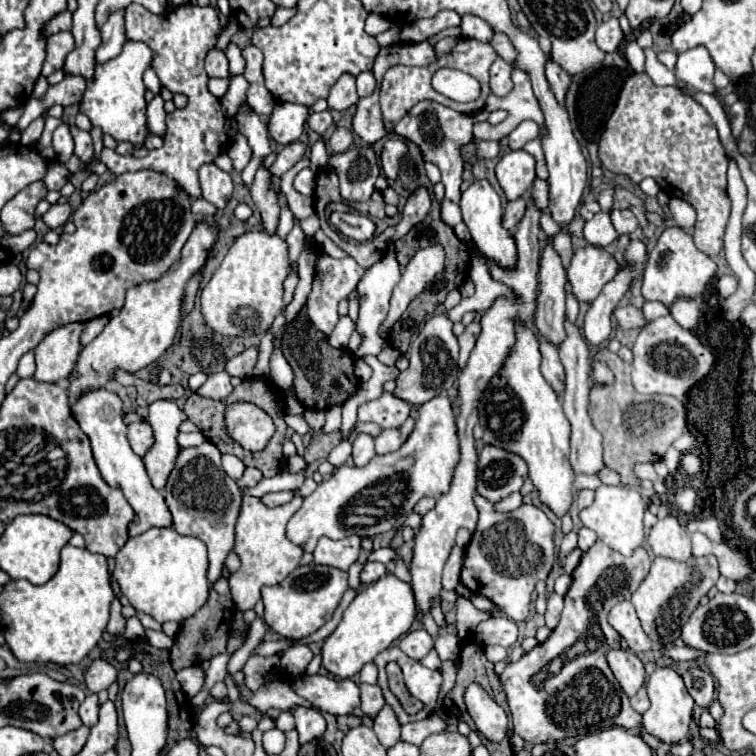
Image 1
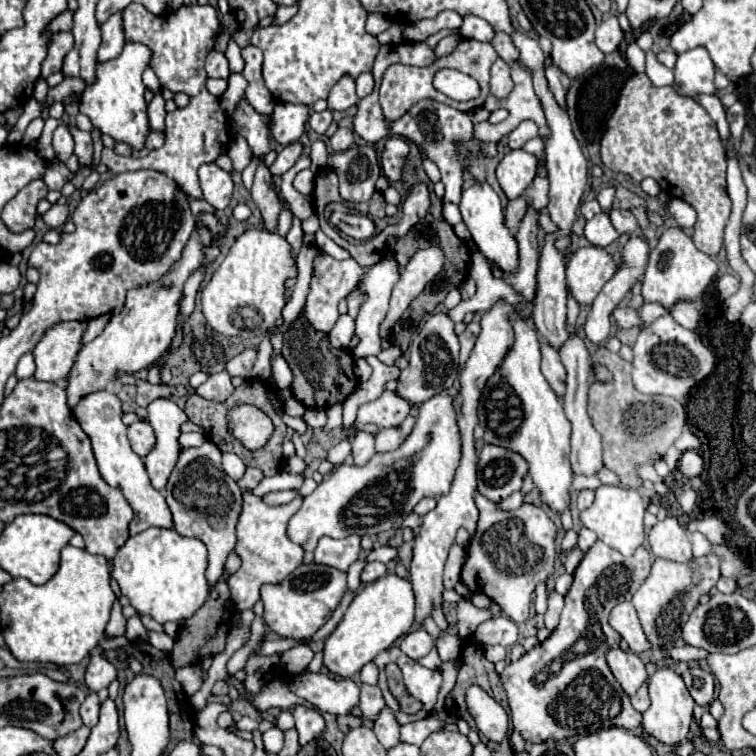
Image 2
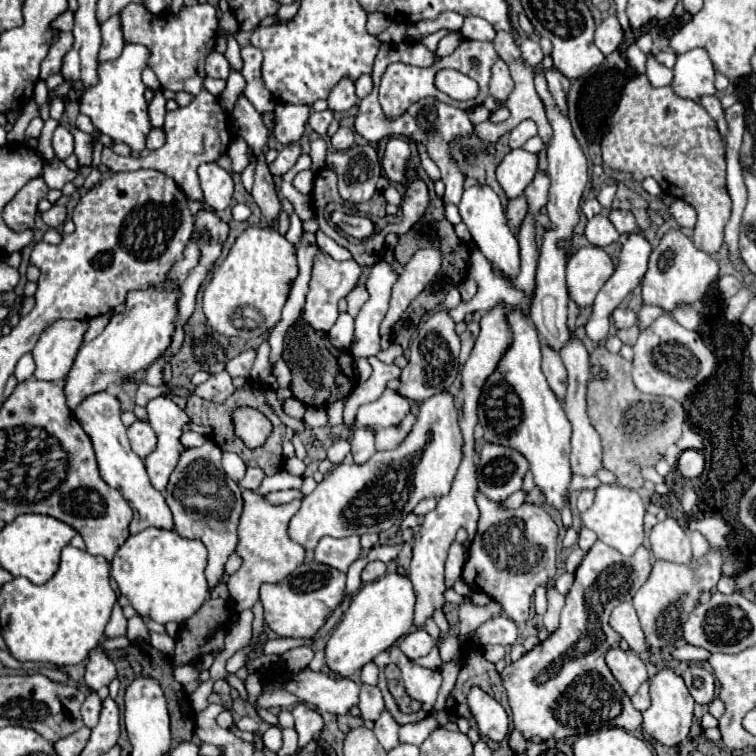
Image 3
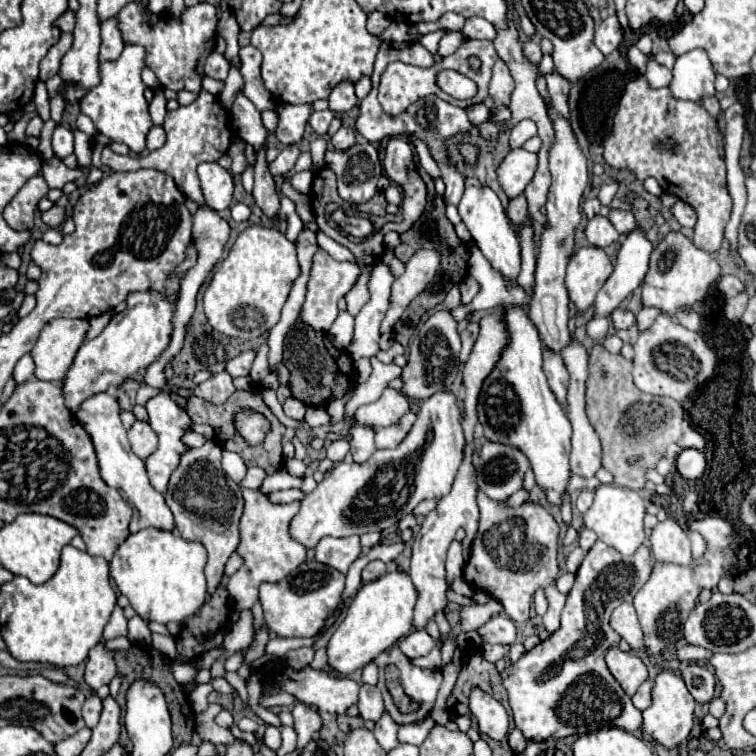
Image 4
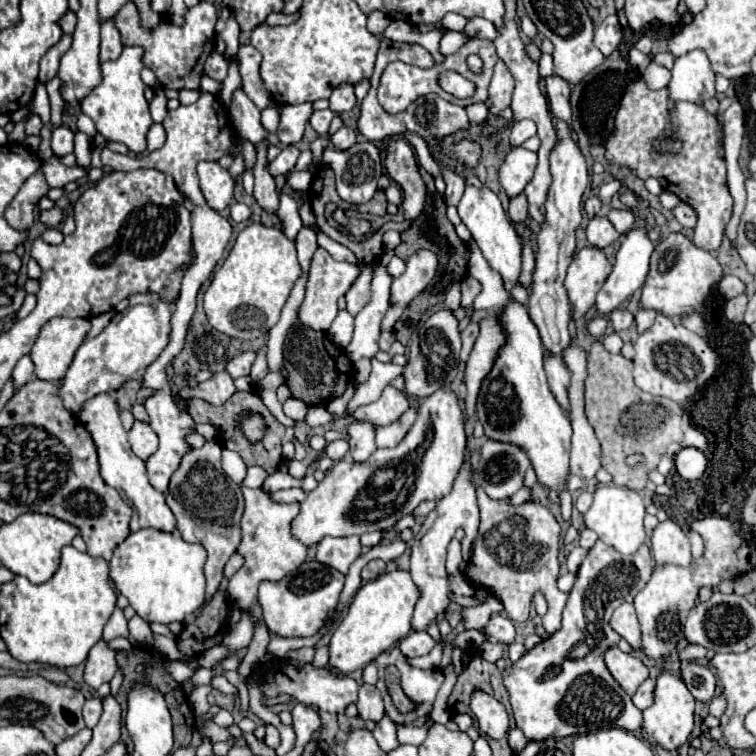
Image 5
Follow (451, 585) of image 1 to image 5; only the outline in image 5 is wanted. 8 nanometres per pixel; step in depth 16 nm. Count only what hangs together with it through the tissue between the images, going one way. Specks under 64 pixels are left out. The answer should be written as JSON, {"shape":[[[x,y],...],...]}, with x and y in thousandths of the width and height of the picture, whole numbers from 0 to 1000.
{"shape":[[[598,714],[593,722],[593,741],[590,741],[590,757],[593,762],[606,762],[608,757],[608,746],[611,746],[611,728],[608,728],[608,717]]]}

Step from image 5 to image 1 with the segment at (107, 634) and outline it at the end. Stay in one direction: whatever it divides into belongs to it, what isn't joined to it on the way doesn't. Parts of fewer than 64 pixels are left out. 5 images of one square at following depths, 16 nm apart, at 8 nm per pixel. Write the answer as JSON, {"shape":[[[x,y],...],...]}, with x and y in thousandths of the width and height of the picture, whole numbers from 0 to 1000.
{"shape":[[[151,791],[148,799],[146,799],[146,823],[143,823],[143,831],[140,831],[148,839],[159,839],[161,831],[164,831],[164,825],[167,825],[167,820],[159,815],[159,804],[161,804],[159,794]]]}

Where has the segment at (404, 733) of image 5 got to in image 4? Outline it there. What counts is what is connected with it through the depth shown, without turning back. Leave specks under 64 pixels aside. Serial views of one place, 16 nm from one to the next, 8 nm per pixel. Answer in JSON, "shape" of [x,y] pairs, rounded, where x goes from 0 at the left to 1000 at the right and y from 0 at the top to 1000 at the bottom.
{"shape":[[[561,950],[558,955],[550,955],[550,958],[537,958],[537,960],[529,960],[529,968],[526,968],[526,979],[534,981],[534,984],[548,984],[548,987],[556,987],[566,968],[577,960],[574,950]]]}

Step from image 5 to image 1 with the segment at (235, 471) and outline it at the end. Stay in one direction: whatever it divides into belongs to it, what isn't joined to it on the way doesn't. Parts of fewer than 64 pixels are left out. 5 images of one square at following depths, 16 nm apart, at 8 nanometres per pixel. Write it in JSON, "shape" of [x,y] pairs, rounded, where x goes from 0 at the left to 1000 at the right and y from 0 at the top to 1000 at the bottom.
{"shape":[[[294,603],[294,619],[307,635],[315,635],[323,624],[323,614],[312,608],[312,603]]]}

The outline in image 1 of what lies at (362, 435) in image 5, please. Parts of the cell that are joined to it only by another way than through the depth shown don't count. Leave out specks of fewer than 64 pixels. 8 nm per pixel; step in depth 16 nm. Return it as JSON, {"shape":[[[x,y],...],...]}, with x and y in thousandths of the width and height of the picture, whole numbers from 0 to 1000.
{"shape":[[[474,577],[468,585],[468,614],[471,616],[484,616],[495,606],[495,579],[492,577]]]}

